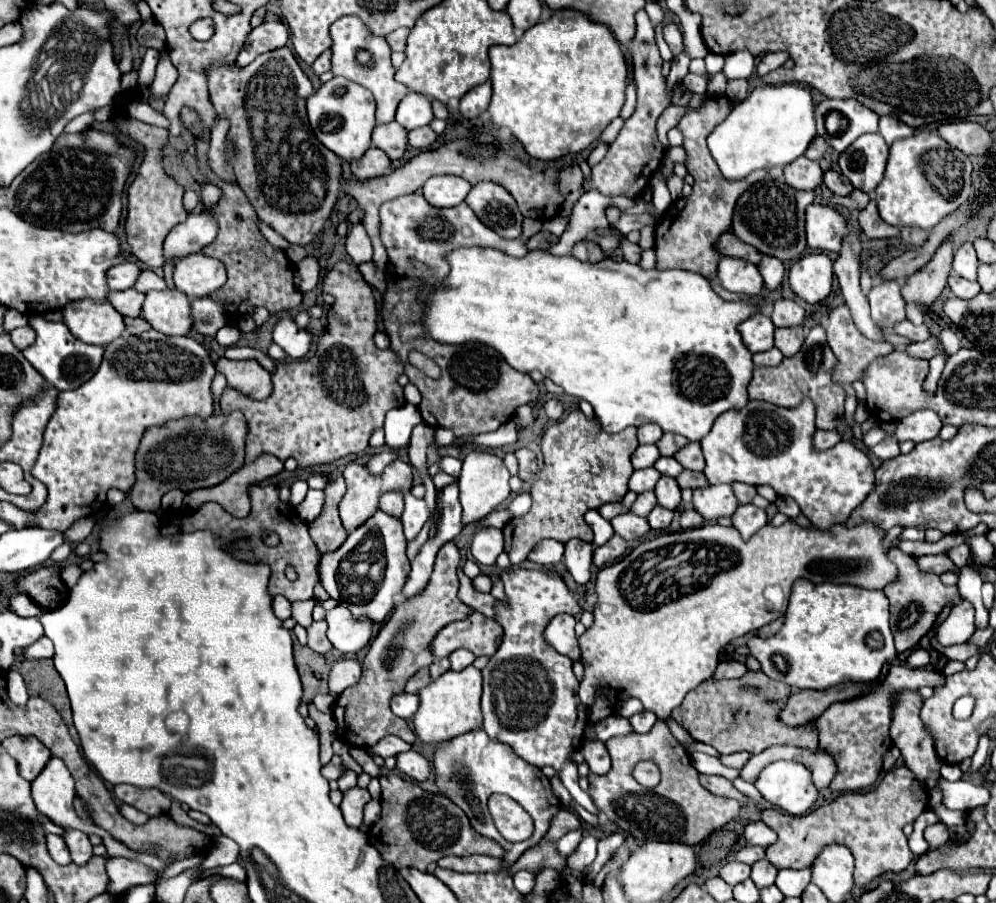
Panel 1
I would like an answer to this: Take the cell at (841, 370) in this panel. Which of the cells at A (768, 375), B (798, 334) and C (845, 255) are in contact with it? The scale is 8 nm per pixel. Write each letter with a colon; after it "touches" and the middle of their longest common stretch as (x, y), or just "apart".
A: touches (833, 369)
B: apart
C: touches (857, 327)

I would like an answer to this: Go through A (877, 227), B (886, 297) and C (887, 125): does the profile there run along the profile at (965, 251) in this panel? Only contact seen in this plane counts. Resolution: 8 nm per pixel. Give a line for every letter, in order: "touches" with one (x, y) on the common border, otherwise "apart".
A: apart
B: apart
C: apart

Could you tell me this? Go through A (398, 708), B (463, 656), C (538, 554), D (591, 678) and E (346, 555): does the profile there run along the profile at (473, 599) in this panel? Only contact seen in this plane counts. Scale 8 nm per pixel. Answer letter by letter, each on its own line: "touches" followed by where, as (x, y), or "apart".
A: apart
B: apart
C: apart
D: apart
E: apart

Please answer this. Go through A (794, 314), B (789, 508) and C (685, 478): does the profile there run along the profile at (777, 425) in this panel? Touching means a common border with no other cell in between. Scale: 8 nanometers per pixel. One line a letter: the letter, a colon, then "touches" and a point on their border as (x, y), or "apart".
A: apart
B: touches (793, 500)
C: touches (705, 477)

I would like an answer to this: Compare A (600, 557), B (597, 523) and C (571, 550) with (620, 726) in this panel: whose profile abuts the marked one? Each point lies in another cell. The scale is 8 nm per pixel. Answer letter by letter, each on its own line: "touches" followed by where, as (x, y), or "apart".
A: apart
B: apart
C: apart

